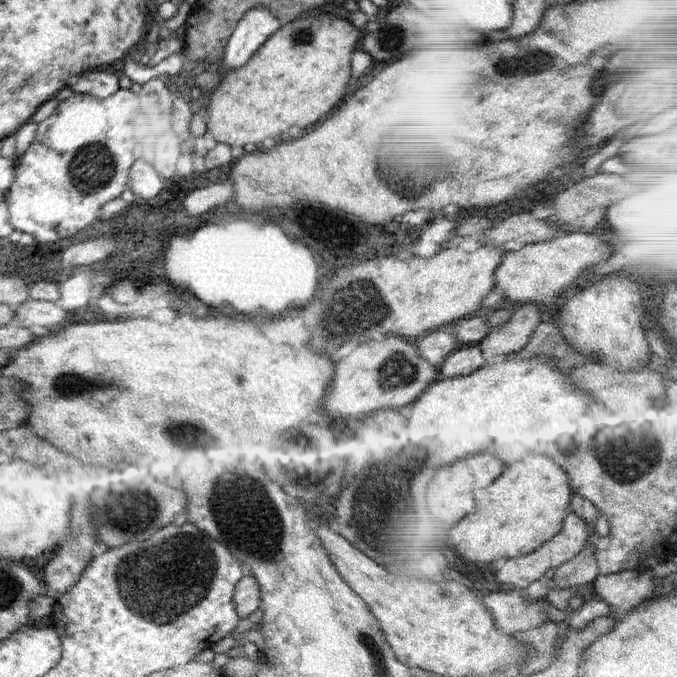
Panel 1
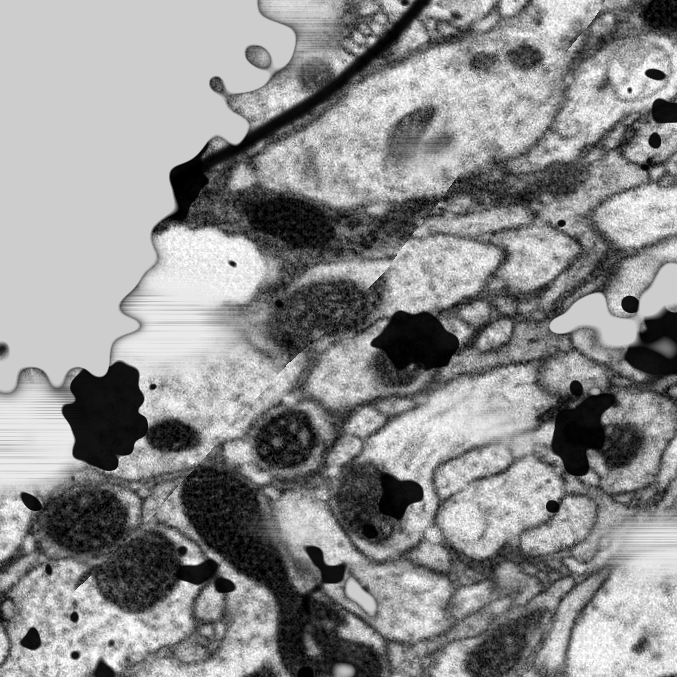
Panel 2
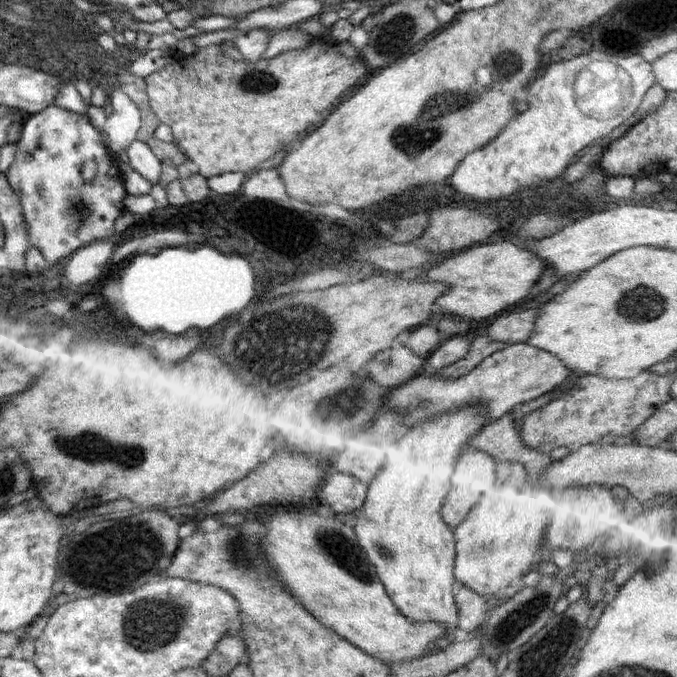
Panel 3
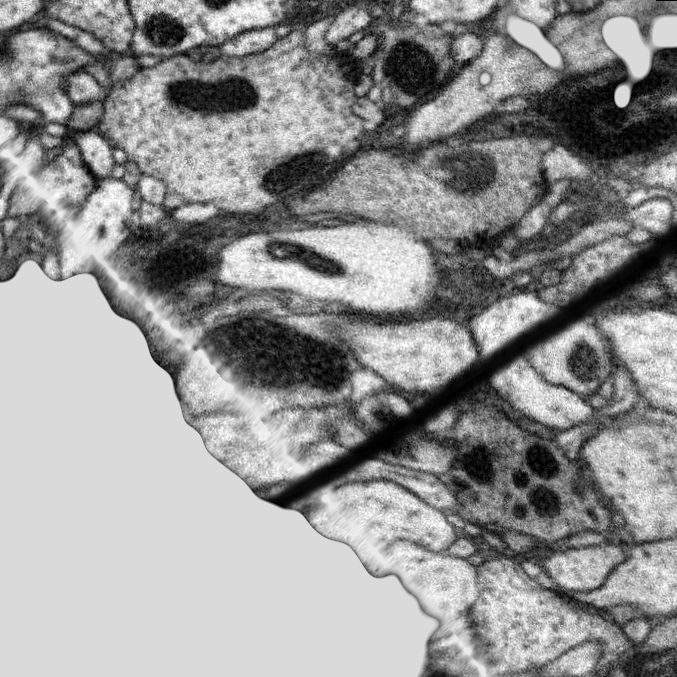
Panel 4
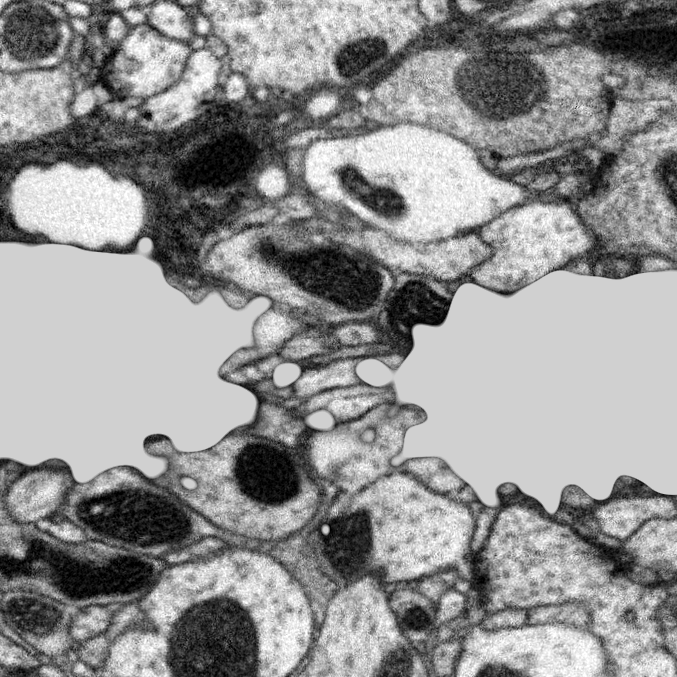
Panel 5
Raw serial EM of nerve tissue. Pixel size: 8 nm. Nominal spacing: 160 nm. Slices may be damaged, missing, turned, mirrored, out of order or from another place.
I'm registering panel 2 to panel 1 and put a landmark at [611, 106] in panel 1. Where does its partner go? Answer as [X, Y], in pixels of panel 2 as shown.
[609, 83]

